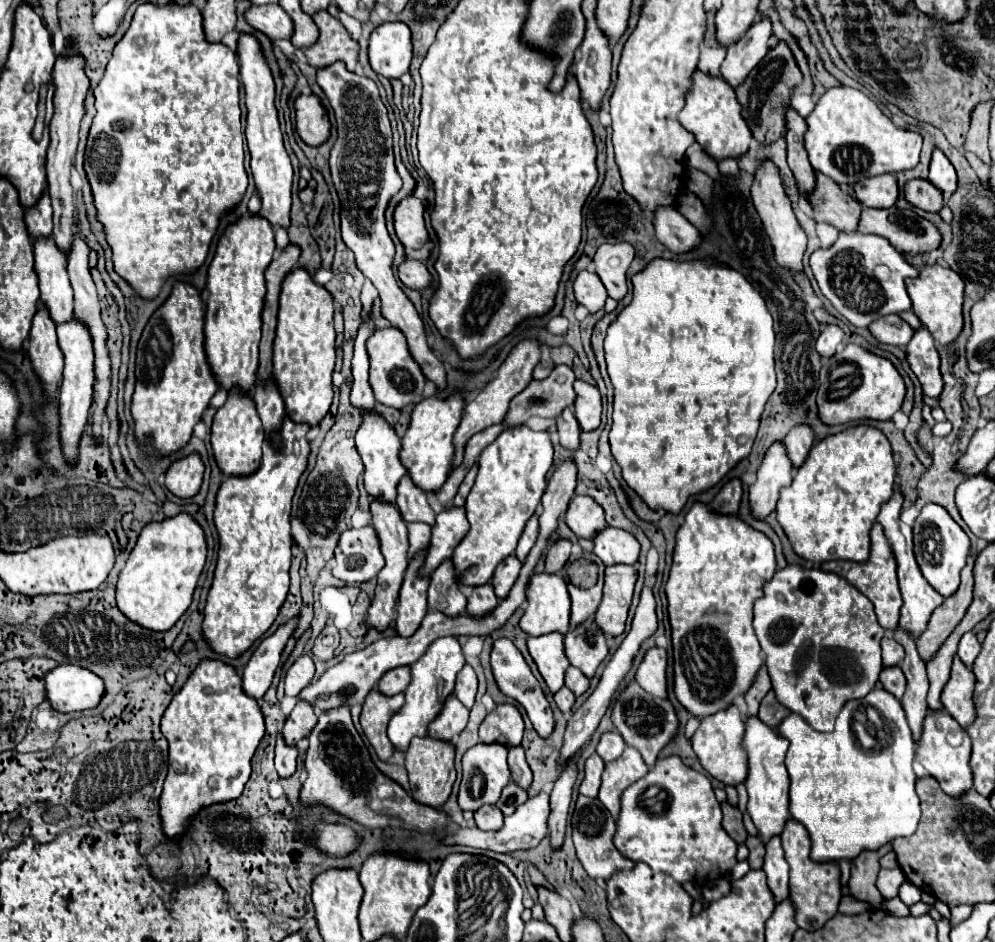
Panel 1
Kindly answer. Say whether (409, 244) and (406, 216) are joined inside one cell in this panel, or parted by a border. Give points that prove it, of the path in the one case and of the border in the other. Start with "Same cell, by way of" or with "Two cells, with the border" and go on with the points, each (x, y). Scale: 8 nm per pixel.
Same cell, by way of (415, 230)

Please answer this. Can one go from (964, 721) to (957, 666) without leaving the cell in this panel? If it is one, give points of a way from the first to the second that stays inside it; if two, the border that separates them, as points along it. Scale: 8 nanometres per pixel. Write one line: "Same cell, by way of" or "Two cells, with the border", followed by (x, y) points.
Same cell, by way of (966, 694)

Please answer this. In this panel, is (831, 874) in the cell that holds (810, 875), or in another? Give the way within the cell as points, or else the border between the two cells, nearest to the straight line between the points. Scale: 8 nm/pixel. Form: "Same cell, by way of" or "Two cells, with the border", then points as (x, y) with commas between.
Same cell, by way of (831, 875)

